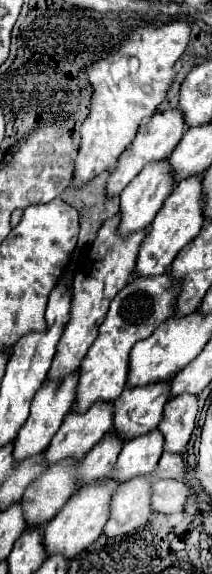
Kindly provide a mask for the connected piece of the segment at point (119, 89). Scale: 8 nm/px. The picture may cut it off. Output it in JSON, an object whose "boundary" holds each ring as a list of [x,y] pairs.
{"boundary":[[[183,20],[163,26],[143,26],[131,32],[115,54],[99,60],[87,68],[89,82],[93,84],[93,104],[87,120],[81,126],[81,146],[73,164],[75,188],[83,188],[95,176],[115,166],[117,156],[133,142],[137,126],[143,118],[151,116],[165,100],[165,92],[173,82],[173,64],[183,54],[189,42],[189,24]]]}

